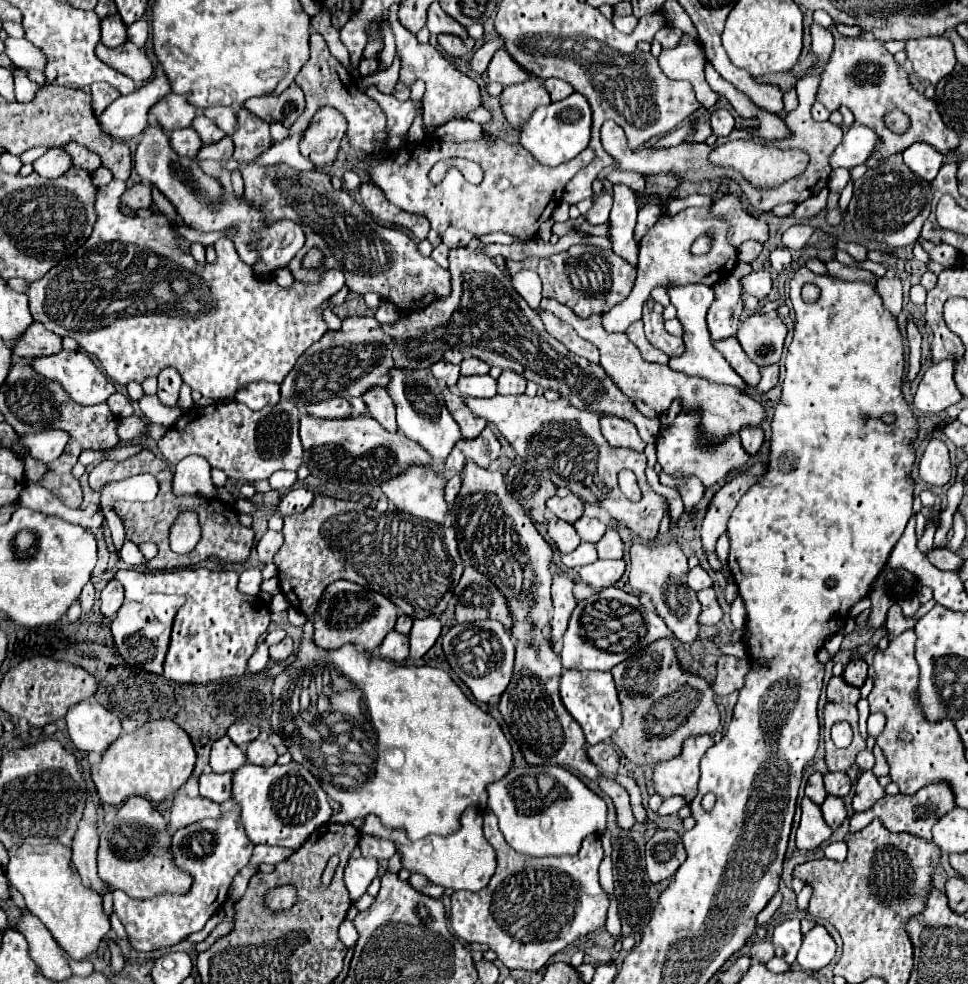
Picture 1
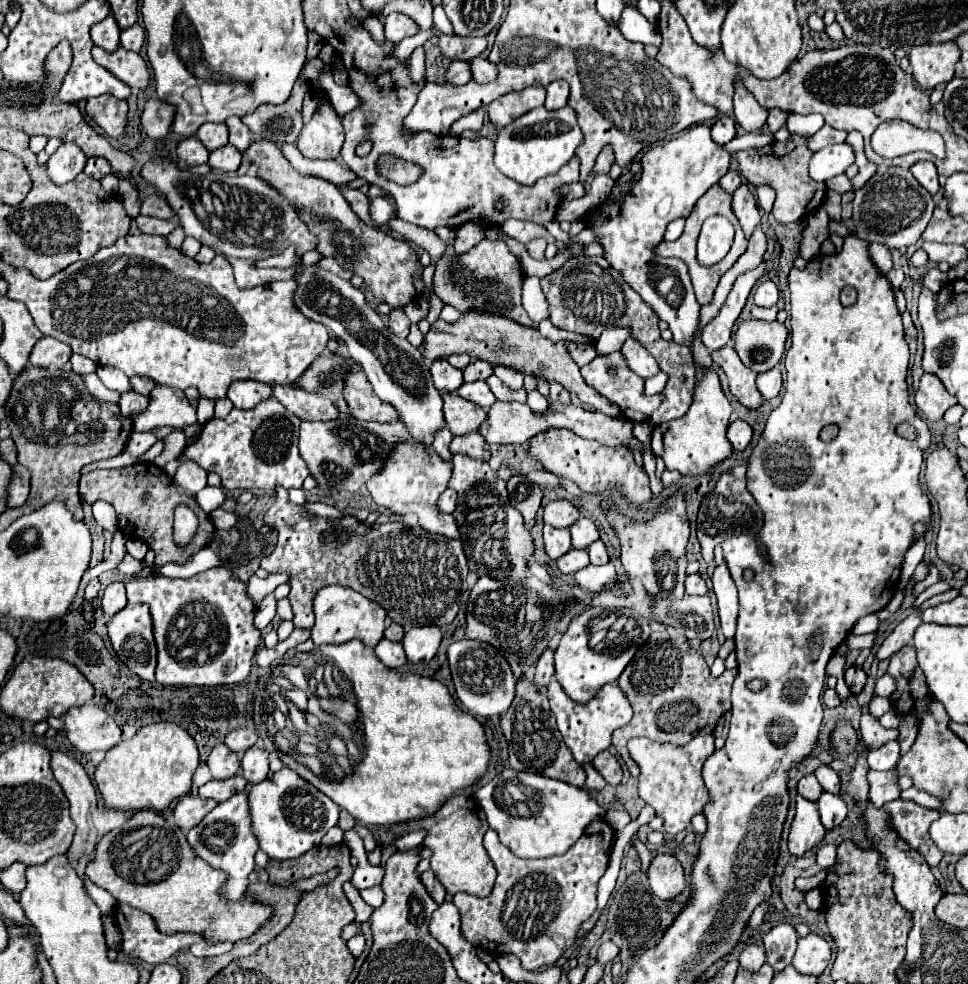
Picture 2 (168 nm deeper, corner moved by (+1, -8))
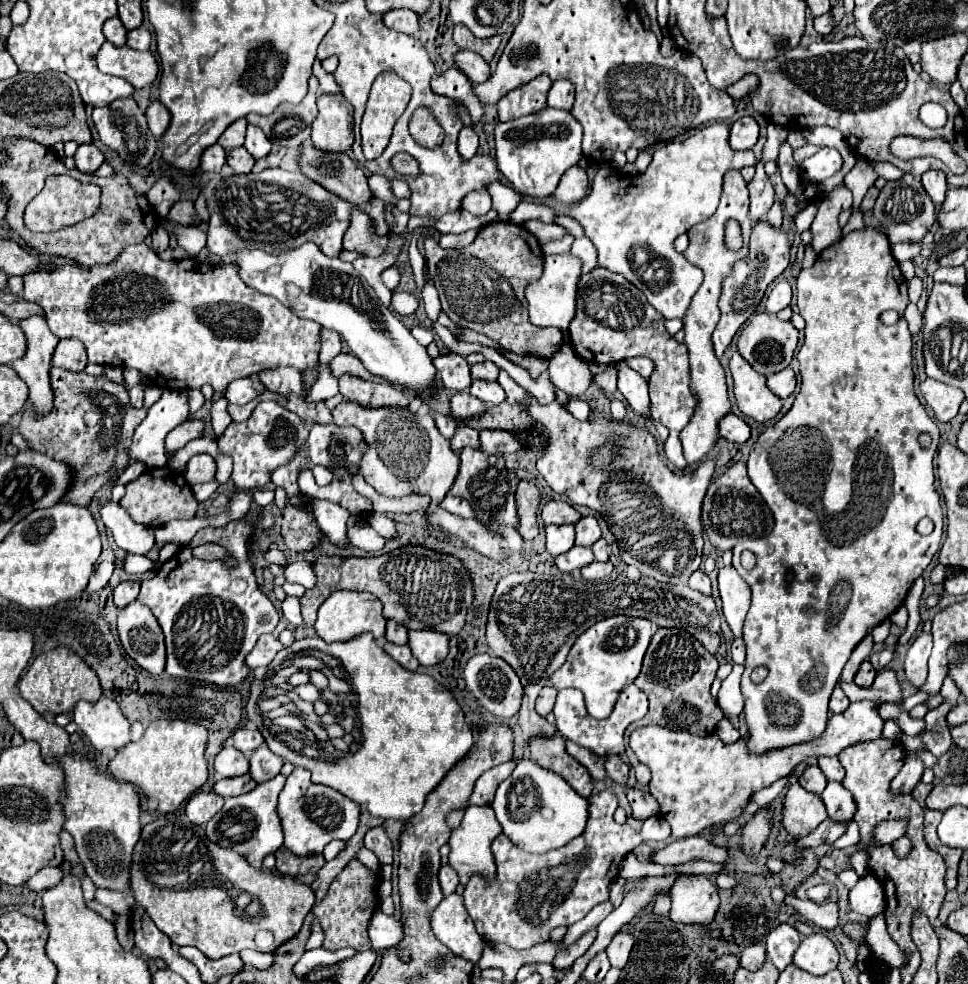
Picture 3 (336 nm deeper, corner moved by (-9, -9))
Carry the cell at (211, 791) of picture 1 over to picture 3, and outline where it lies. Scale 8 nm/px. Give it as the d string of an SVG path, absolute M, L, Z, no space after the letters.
M245 774L245 776L237 776L237 778L219 780L213 786L213 792L223 796L223 798L231 798L231 796L239 796L239 794L251 792L255 786L257 786L257 782L251 778L251 774Z

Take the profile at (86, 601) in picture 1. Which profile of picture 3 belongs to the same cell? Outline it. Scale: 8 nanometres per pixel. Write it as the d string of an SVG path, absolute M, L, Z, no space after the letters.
M103 560L97 566L97 570L93 572L93 576L89 580L89 586L87 586L87 592L97 592L97 590L105 588L107 582L109 582L109 578L111 578L111 574L113 574L113 570L115 570L115 564L109 562L109 560Z

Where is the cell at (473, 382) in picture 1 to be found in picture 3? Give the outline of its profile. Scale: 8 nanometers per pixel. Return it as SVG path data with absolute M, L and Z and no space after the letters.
M473 380L471 394L485 404L501 404L505 400L505 392L497 382L485 382L485 380Z

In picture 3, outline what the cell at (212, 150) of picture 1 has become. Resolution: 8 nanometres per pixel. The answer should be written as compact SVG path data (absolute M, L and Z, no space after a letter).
M241 146L241 148L235 148L227 154L227 164L237 172L237 174L247 174L251 172L253 164L255 164L255 158Z

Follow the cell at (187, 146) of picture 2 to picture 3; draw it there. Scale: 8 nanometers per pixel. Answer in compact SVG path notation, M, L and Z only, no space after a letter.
M213 144L209 146L207 150L203 150L201 154L201 170L203 172L219 172L221 166L225 164L225 150L219 146L219 144Z

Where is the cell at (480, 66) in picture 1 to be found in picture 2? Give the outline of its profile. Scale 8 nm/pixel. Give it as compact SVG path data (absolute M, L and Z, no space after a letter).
M451 61L449 69L445 73L447 83L451 85L465 85L471 81L471 69L467 65L467 61Z

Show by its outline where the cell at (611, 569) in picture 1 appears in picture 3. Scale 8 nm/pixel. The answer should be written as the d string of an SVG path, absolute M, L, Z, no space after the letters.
M591 562L591 564L587 564L583 570L581 570L581 574L583 574L583 578L585 580L603 580L603 578L607 578L609 574L613 572L613 564L611 562Z

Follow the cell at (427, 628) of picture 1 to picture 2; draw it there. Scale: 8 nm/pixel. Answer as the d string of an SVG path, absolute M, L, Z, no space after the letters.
M437 625L413 627L403 637L403 647L411 663L431 661L441 643L441 629Z

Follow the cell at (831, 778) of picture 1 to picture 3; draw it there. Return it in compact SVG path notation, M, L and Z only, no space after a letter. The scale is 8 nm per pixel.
M819 758L819 768L827 776L827 780L843 782L843 778L845 778L845 768L839 764L837 758Z

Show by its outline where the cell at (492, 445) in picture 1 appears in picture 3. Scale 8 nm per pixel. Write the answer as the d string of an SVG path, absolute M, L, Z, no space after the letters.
M459 426L459 430L455 432L453 440L451 440L451 448L455 454L459 454L463 448L481 448L481 442L479 442L479 432L471 426Z

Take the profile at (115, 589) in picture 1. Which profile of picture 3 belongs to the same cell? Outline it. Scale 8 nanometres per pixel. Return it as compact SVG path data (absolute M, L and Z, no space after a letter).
M123 580L115 588L115 594L113 594L113 602L115 602L117 610L121 610L127 604L131 604L133 600L137 600L137 594L139 594L139 582L135 582L135 580Z

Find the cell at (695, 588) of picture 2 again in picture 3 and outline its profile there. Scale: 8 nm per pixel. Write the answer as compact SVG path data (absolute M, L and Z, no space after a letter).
M695 570L693 576L689 578L689 588L699 590L699 592L703 592L703 594L711 594L711 582L709 582L709 576L707 576L703 570Z

